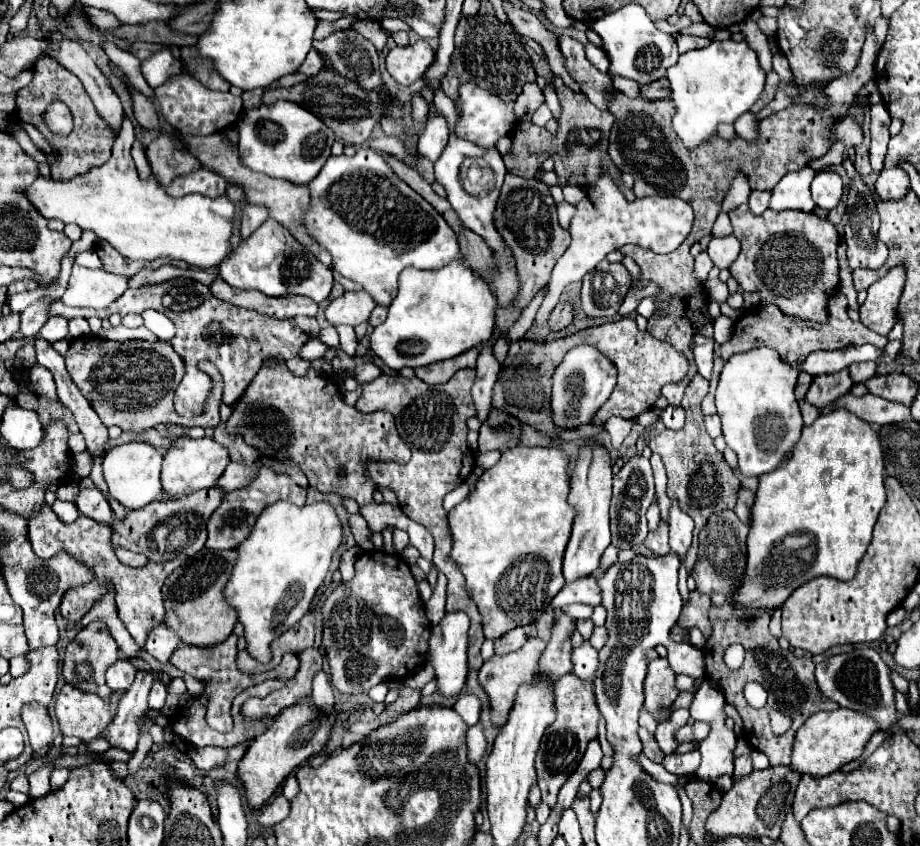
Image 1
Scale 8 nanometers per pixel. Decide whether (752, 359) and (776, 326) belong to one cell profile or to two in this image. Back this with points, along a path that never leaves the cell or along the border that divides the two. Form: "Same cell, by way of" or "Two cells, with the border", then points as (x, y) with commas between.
Two cells, with the border (718, 379), (725, 362), (733, 354), (747, 352), (747, 350), (752, 350), (753, 348), (772, 348), (779, 352), (784, 361), (792, 365), (798, 364)

